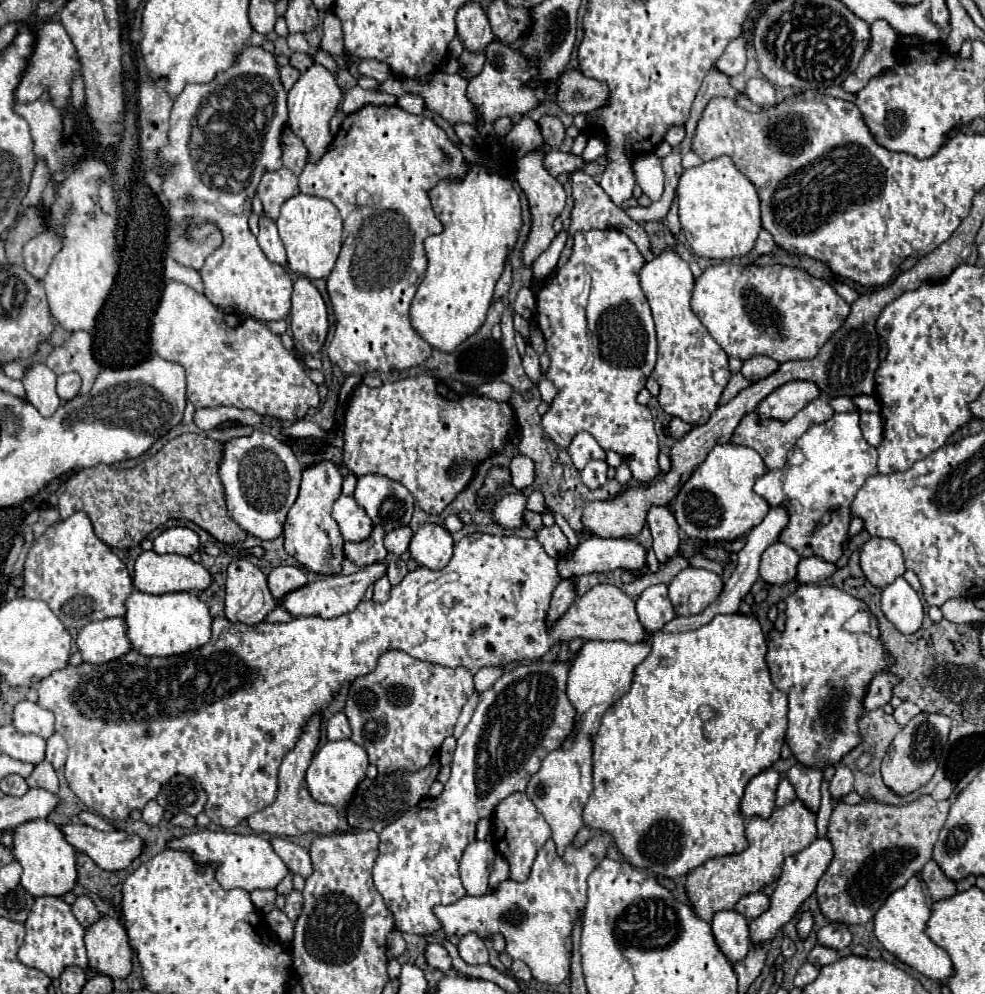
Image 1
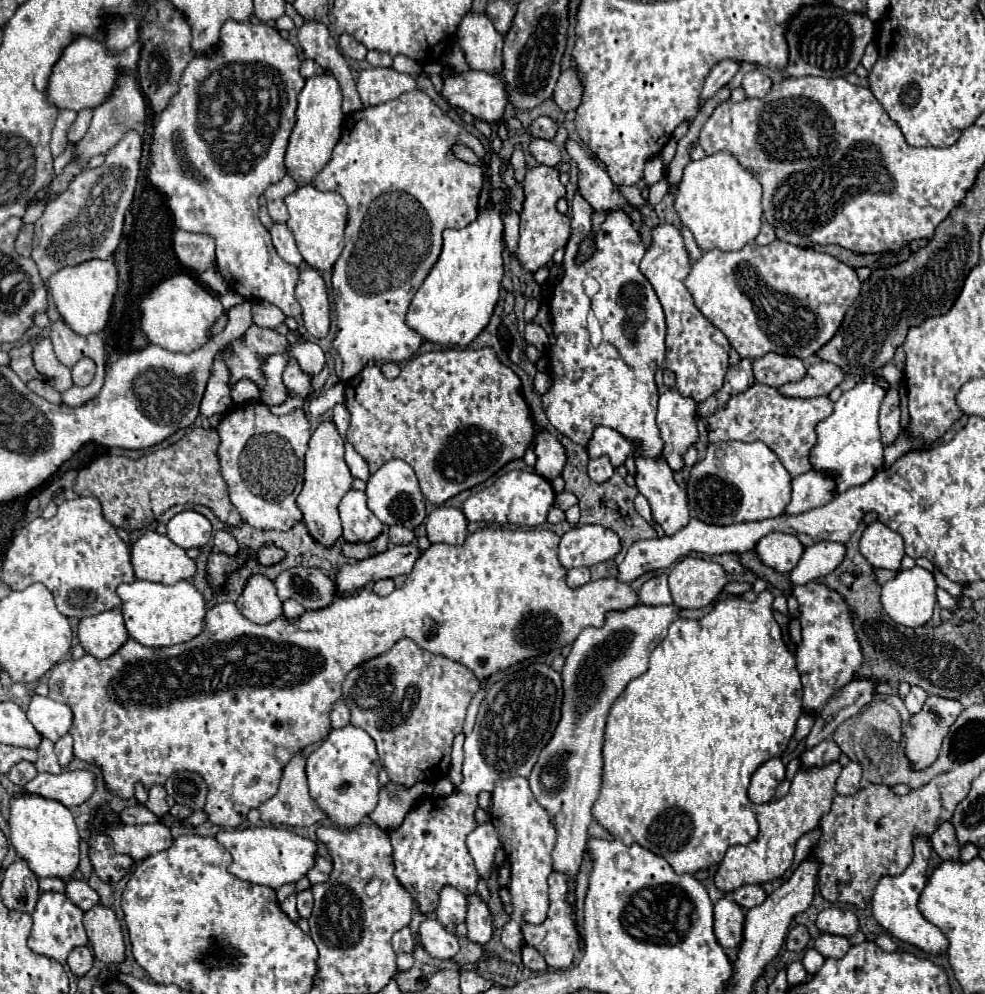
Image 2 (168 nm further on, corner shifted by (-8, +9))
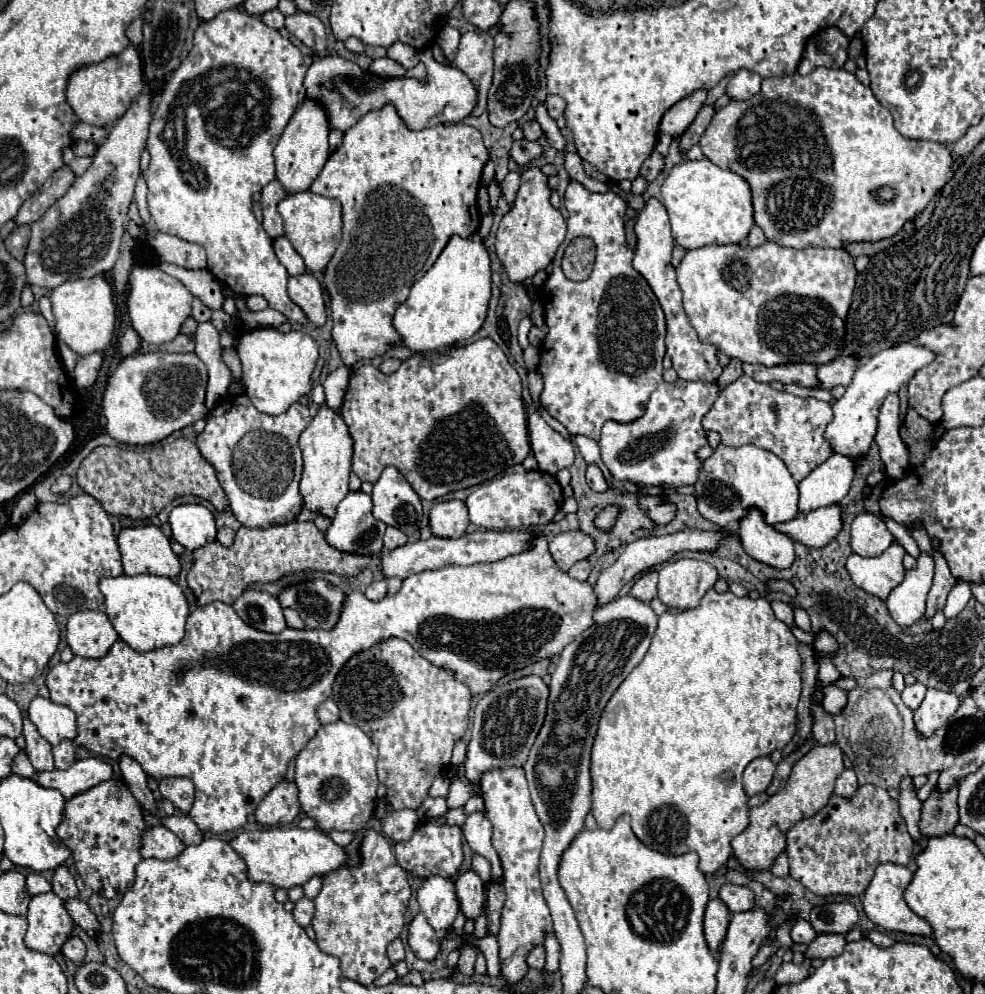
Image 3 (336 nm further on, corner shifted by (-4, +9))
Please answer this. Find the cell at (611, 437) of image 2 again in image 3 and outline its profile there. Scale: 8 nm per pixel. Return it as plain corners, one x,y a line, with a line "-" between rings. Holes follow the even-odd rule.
676,379
674,383
658,385
640,419
632,423
606,421
602,427
600,451
612,477
654,487
694,485
702,465
696,457
696,449
706,445
706,433
700,421
716,401
718,393
718,385
714,383

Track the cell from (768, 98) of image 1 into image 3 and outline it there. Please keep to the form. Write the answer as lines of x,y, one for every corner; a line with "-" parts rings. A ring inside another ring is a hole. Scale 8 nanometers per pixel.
740,69
728,81
728,95
734,101
750,99
760,91
760,83
762,83
762,77
758,73
752,73
748,69

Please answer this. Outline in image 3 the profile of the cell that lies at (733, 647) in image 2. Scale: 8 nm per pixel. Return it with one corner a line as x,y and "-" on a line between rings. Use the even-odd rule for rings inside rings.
710,589
702,605
688,611
668,611
658,617
658,629
652,637
652,645
642,659
642,663
622,681
616,693
610,697
602,717
598,735
592,747
592,815
600,829
612,829
620,815
630,815
634,835
650,849
660,851
664,855
684,855
688,851
696,851
700,855
700,871
714,873
720,869
732,855
730,841
740,835
748,827
748,797
742,789
742,773
752,759
770,755
776,749
784,749
784,745
796,733
796,705
800,697
800,673
802,661
796,649
798,641
792,635
790,627
778,621
772,613
770,603
764,597
736,597
730,591
716,593

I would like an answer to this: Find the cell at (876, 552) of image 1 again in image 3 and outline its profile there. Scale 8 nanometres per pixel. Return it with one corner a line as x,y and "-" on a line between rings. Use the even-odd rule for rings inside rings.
860,513
852,521
850,529
852,551
860,557
882,555
892,545
892,533
886,529
886,523
872,513

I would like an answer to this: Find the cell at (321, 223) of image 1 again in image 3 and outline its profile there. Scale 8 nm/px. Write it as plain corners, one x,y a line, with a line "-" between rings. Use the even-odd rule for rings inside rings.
300,191
288,195
278,203
278,211
284,219
284,235
290,239
292,247
304,259
308,271
324,271
332,259
340,237
342,237
342,207
338,199
322,197
312,191

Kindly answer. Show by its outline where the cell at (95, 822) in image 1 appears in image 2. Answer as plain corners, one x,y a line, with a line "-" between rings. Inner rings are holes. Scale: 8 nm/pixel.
136,803
132,807
126,807
122,811
122,821
126,825
140,825
140,823
156,823
158,817
142,803

